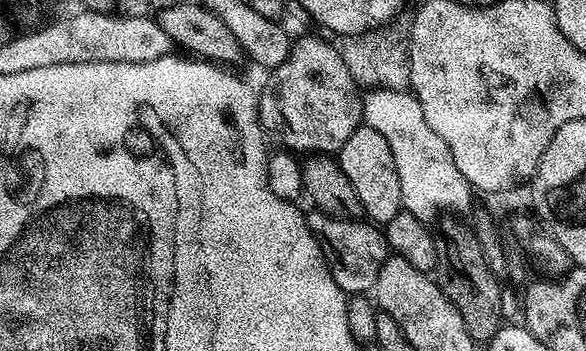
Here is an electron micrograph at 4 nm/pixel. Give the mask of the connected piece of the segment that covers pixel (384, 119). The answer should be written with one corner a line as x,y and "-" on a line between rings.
374,89
366,92
363,99
364,124
373,127
384,136
397,166
401,182
403,209
417,219
431,223
444,211
472,208
473,190
465,175
457,171
445,139
425,123
425,111
414,94
400,89

